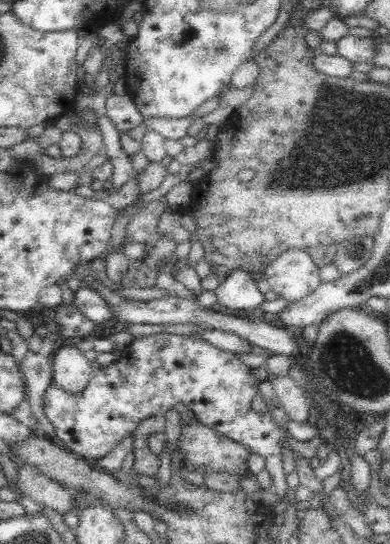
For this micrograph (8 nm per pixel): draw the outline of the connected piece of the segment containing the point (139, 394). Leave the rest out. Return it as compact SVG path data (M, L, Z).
M158 333L135 338L122 350L122 357L115 363L92 370L87 387L77 393L69 393L52 381L43 393L41 408L53 425L56 442L63 449L82 455L84 459L99 459L119 445L123 437L134 433L135 427L143 419L147 419L149 415L164 415L169 407L183 403L193 409L196 420L223 436L242 443L251 452L262 455L266 459L266 470L271 477L274 493L283 499L282 502L287 502L292 499L281 461L282 441L287 434L285 427L275 422L266 412L255 412L251 408L251 399L258 395L259 382L251 374L250 367L239 362L233 352L223 351L205 340L195 340L193 336Z

